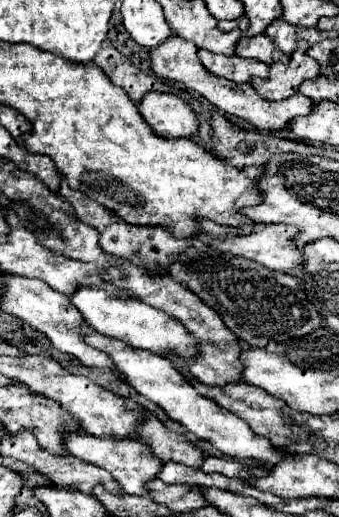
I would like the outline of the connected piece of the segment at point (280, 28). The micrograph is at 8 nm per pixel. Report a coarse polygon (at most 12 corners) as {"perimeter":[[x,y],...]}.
{"perimeter":[[277,18],[263,34],[289,56],[295,50],[297,26]]}

